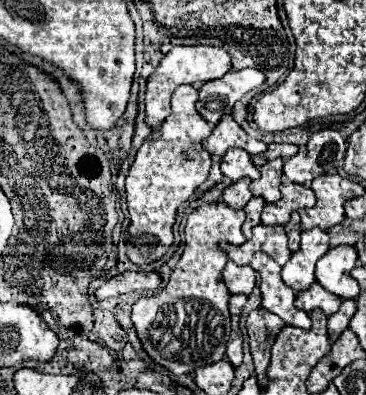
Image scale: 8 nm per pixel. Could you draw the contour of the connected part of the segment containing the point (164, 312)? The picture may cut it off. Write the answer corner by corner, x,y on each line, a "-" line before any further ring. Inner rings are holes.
224,201
204,203
188,215
184,229
184,253
164,289
140,297
132,307
132,323
146,353
170,369
174,375
192,373
198,367
220,361
226,355
230,333
228,299
230,291
222,279
228,255
220,249
222,241
232,241
230,233
242,233
244,211
224,205
-
240,215
240,217
234,217

